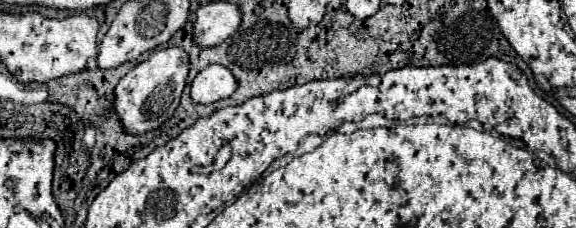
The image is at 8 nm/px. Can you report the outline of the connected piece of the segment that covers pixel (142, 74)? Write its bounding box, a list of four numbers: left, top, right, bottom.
[114,48,188,134]

